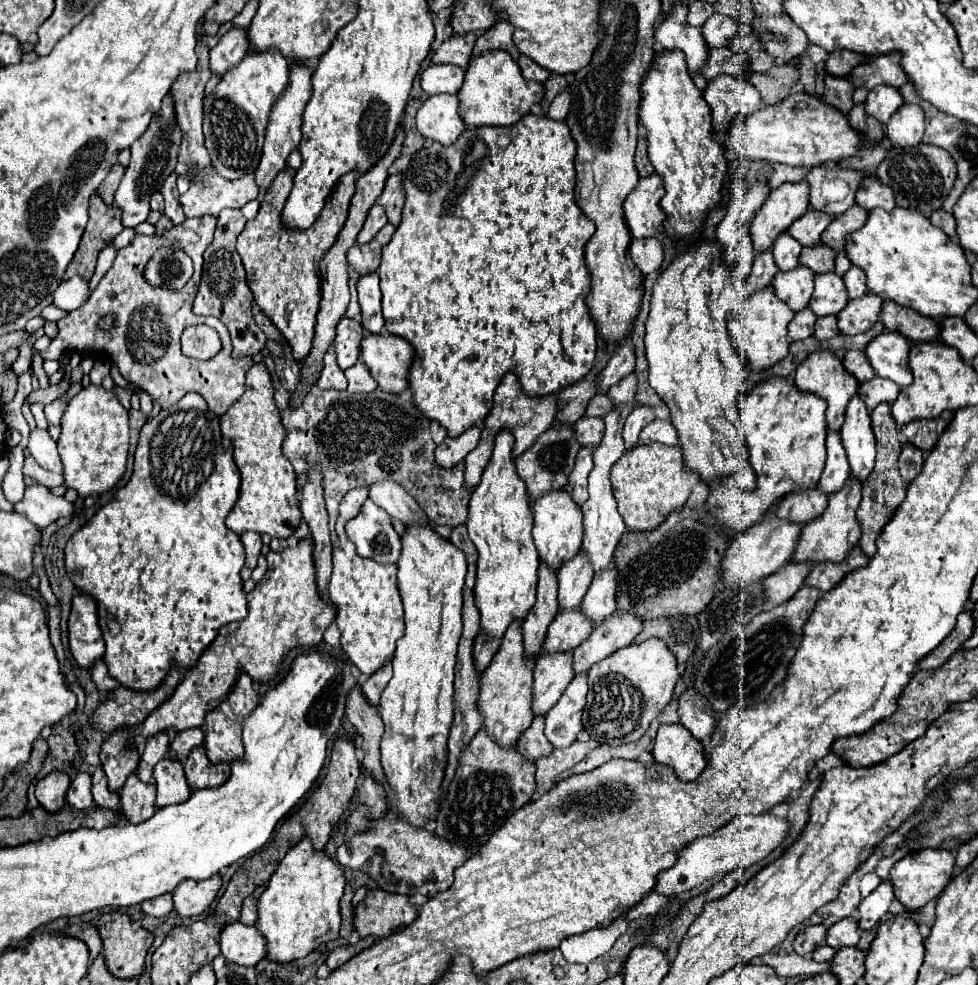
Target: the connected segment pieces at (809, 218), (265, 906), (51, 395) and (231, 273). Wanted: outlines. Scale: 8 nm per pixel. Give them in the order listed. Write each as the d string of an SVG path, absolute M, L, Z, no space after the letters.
M807 209L803 217L793 221L793 225L787 229L789 235L793 235L801 245L817 245L821 241L821 233L835 217L829 217L829 213L821 213L817 209Z
M305 835L281 859L267 889L259 897L257 929L261 929L267 939L267 959L289 963L309 955L321 943L337 939L341 929L339 901L343 891L345 875L337 861L333 861L325 851L315 849L311 839Z
M63 379L61 383L57 383L55 387L49 387L49 391L47 389L35 389L35 391L31 391L31 395L27 395L27 399L25 399L25 403L29 403L29 405L33 405L33 403L43 403L43 405L49 405L51 401L55 401L61 393L65 393L69 389L69 379Z
M225 209L219 213L215 239L205 251L203 277L201 277L199 293L197 293L195 305L193 305L195 315L213 315L229 329L235 357L257 355L267 345L267 335L257 327L257 323L253 319L251 307L255 303L255 297L253 297L253 291L249 289L243 261L235 249L235 241L239 237L239 233L243 231L245 223L247 223L247 219L237 209Z

